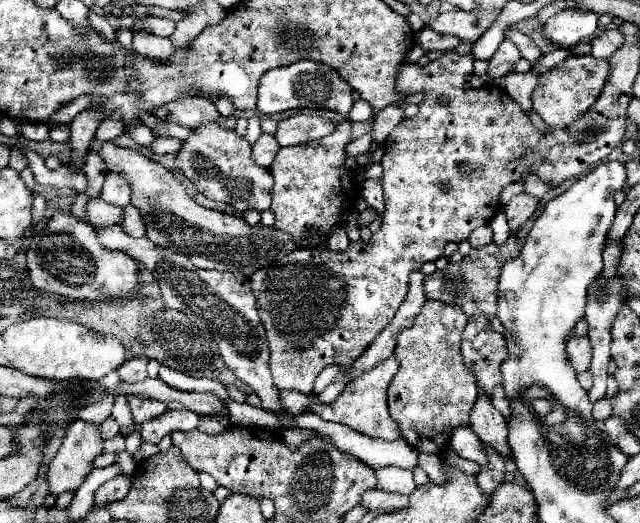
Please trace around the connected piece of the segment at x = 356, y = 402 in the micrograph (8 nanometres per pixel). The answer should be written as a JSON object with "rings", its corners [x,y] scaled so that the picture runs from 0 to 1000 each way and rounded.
{"rings":[[[617,681],[605,685],[595,700],[583,704],[583,711],[570,711],[567,719],[561,719],[561,727],[552,727],[533,750],[527,769],[520,769],[514,776],[505,776],[505,772],[492,769],[486,788],[495,788],[505,803],[539,811],[539,815],[545,815],[545,818],[552,818],[552,822],[558,822],[570,834],[580,834],[580,837],[620,841],[623,837],[623,818],[620,818],[617,803],[611,803],[611,792],[605,784],[605,742],[608,742],[611,723],[617,719],[620,704],[623,704],[623,692],[617,688]]]}

